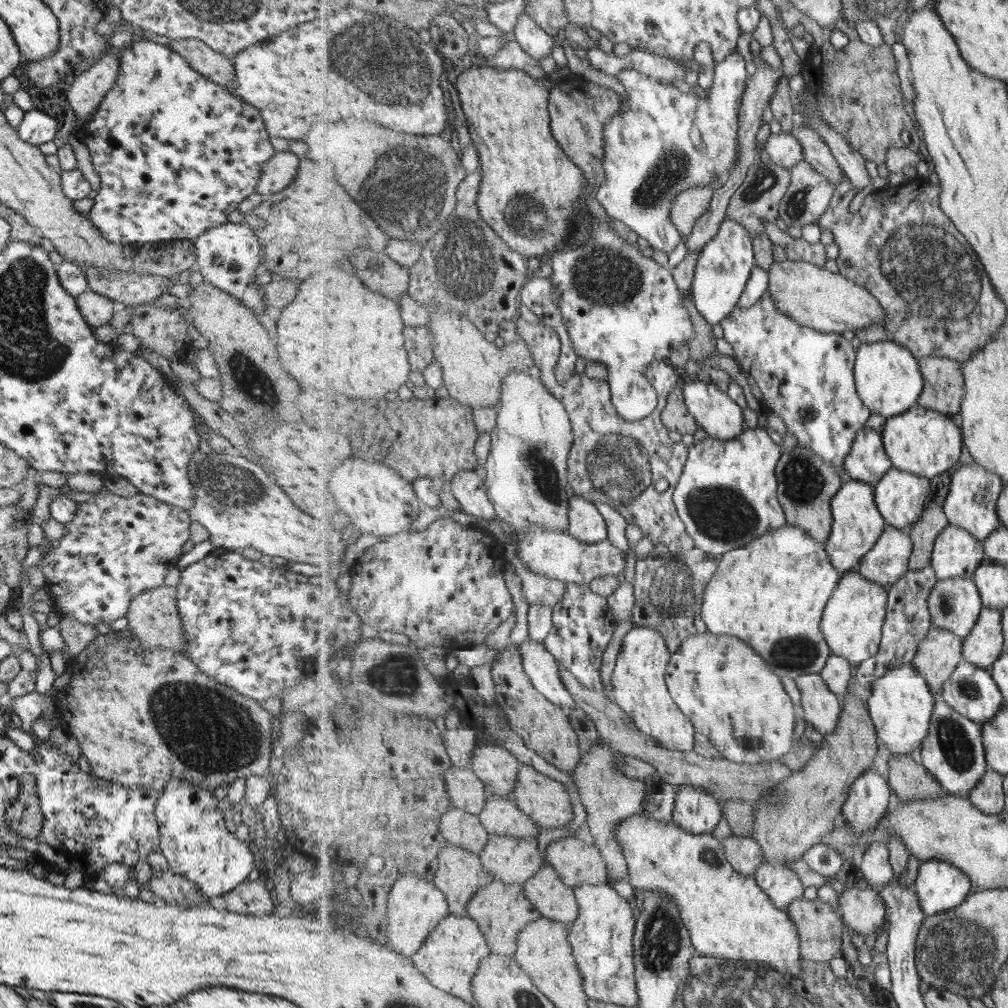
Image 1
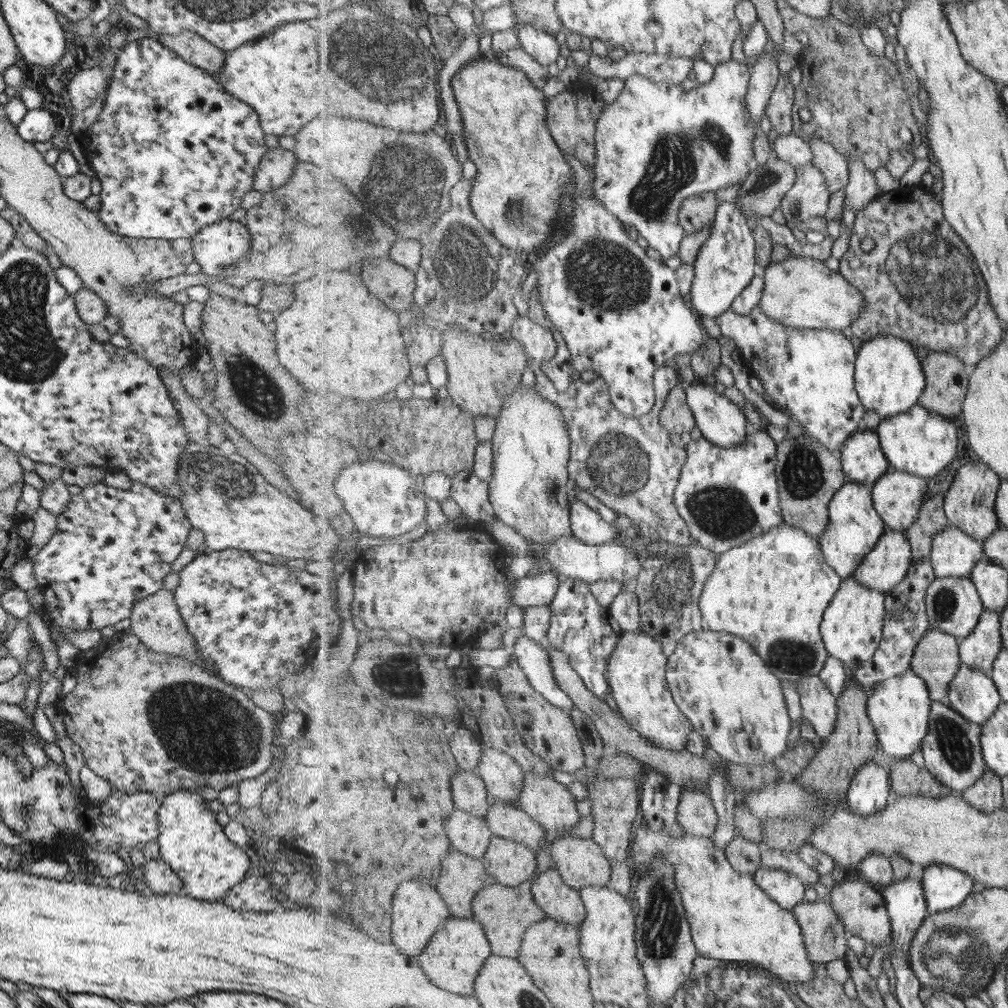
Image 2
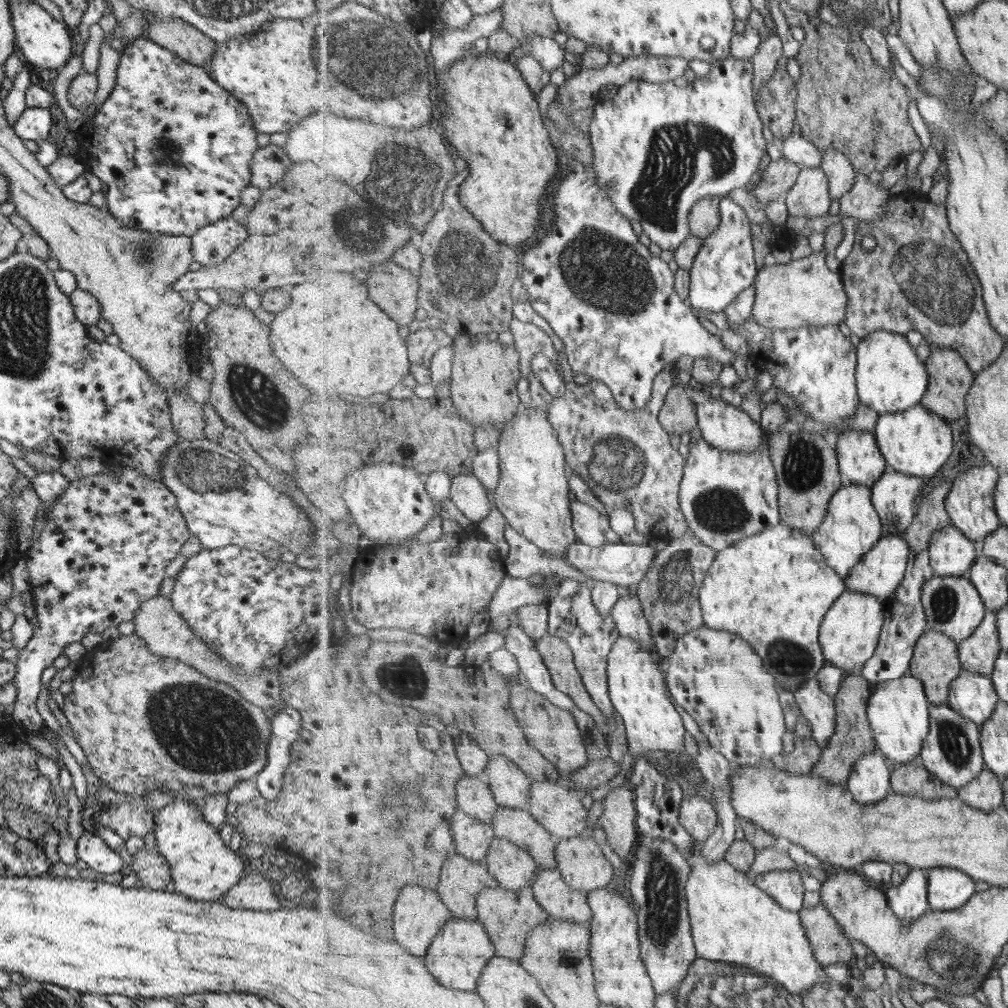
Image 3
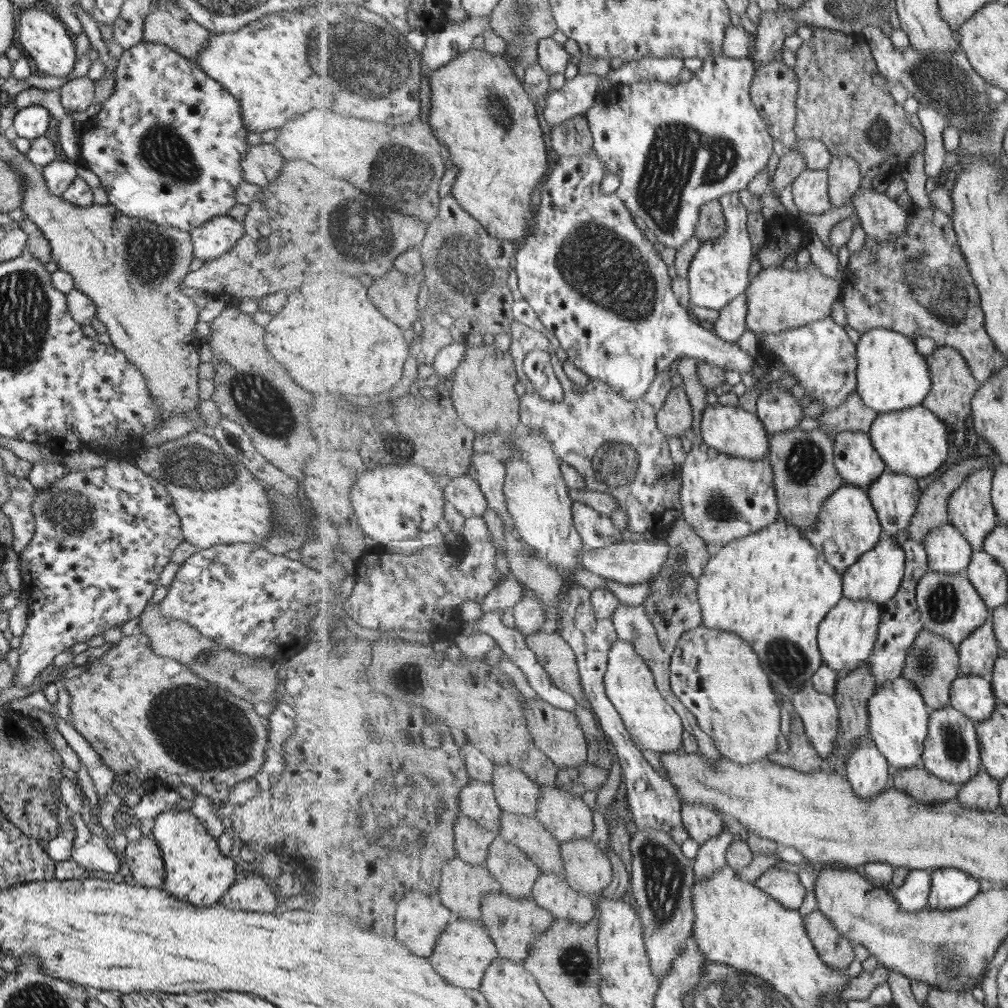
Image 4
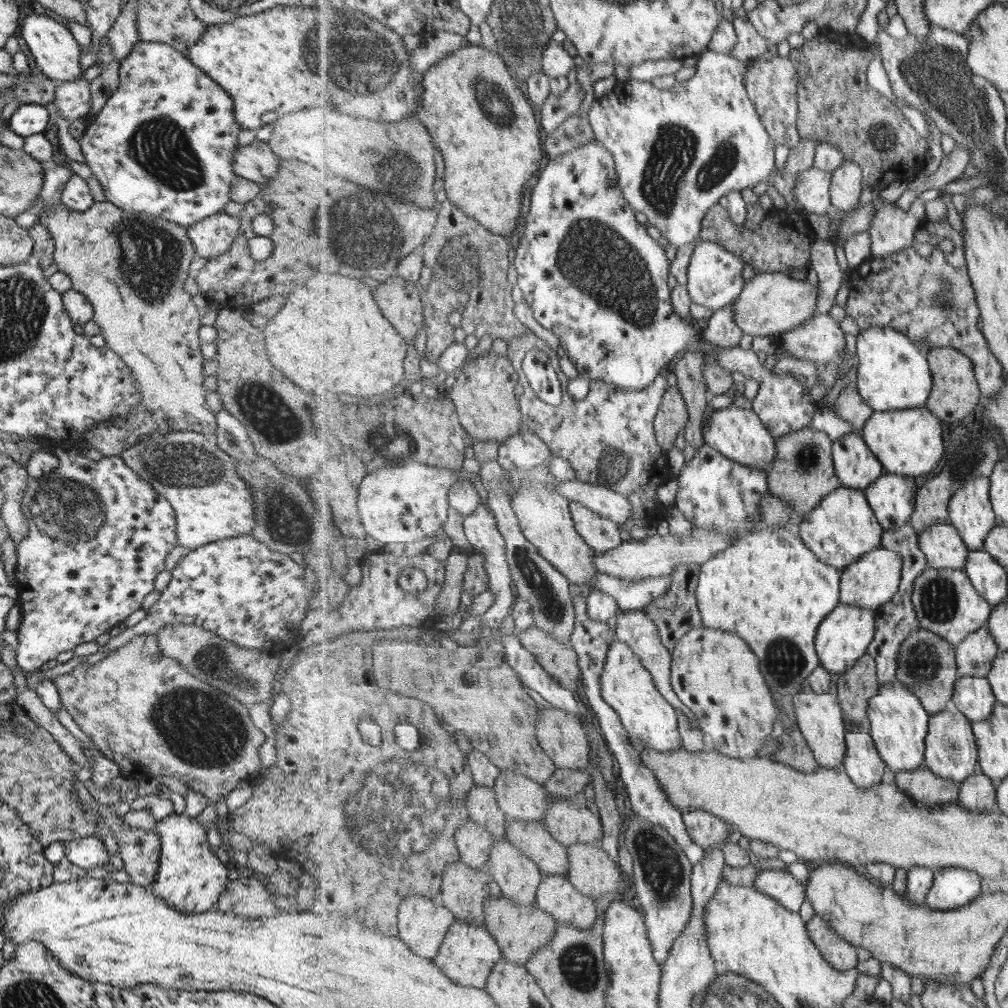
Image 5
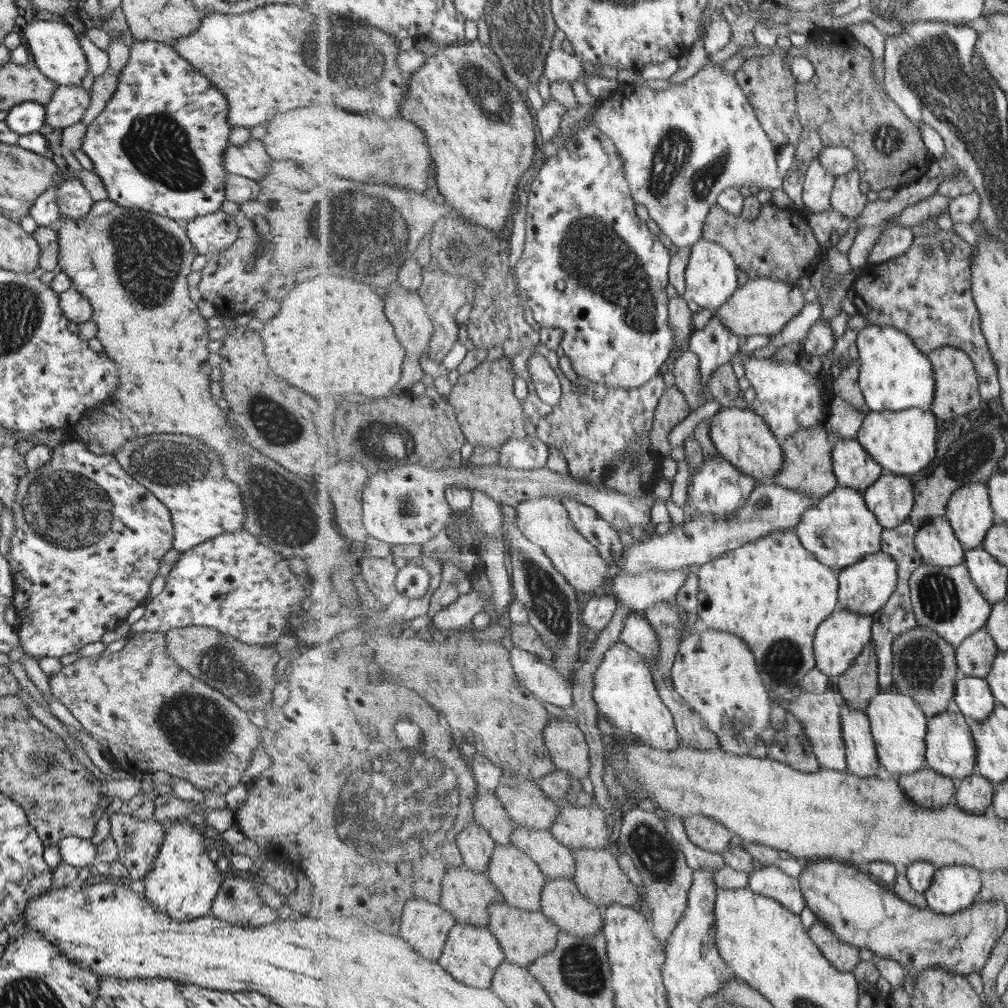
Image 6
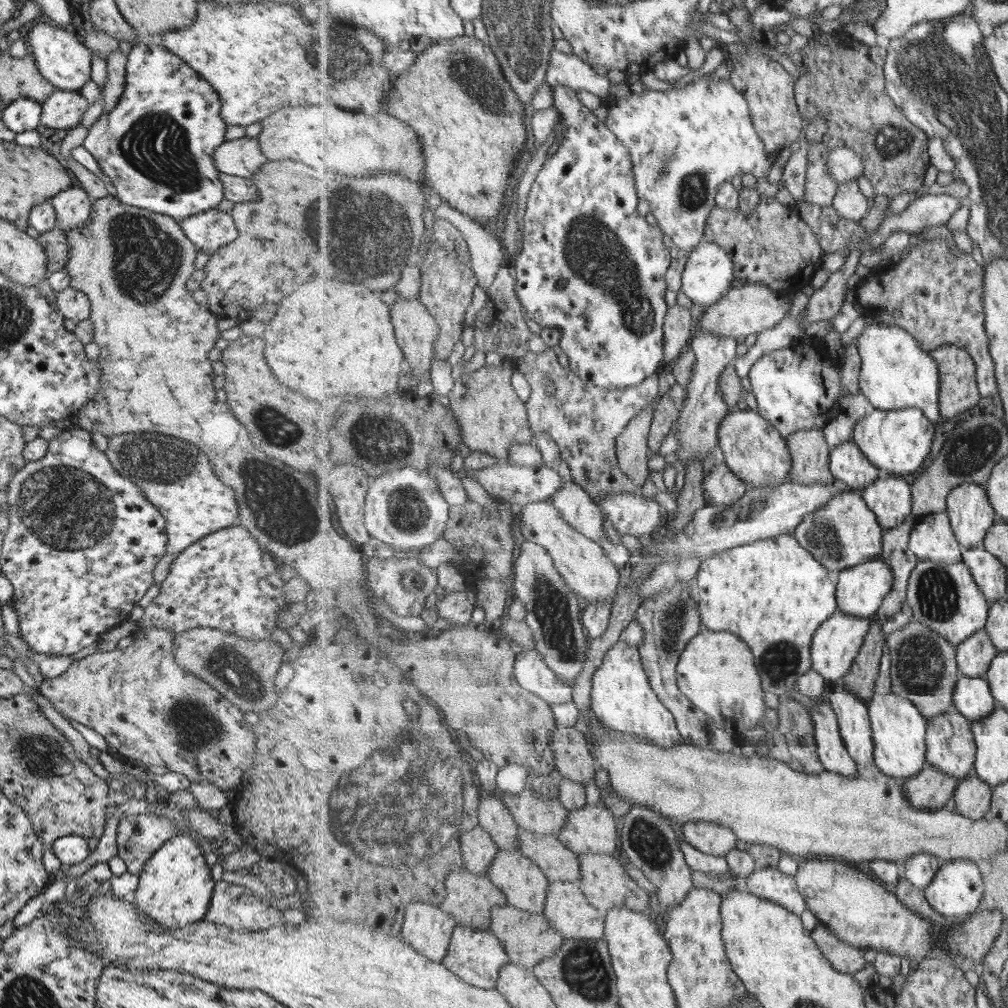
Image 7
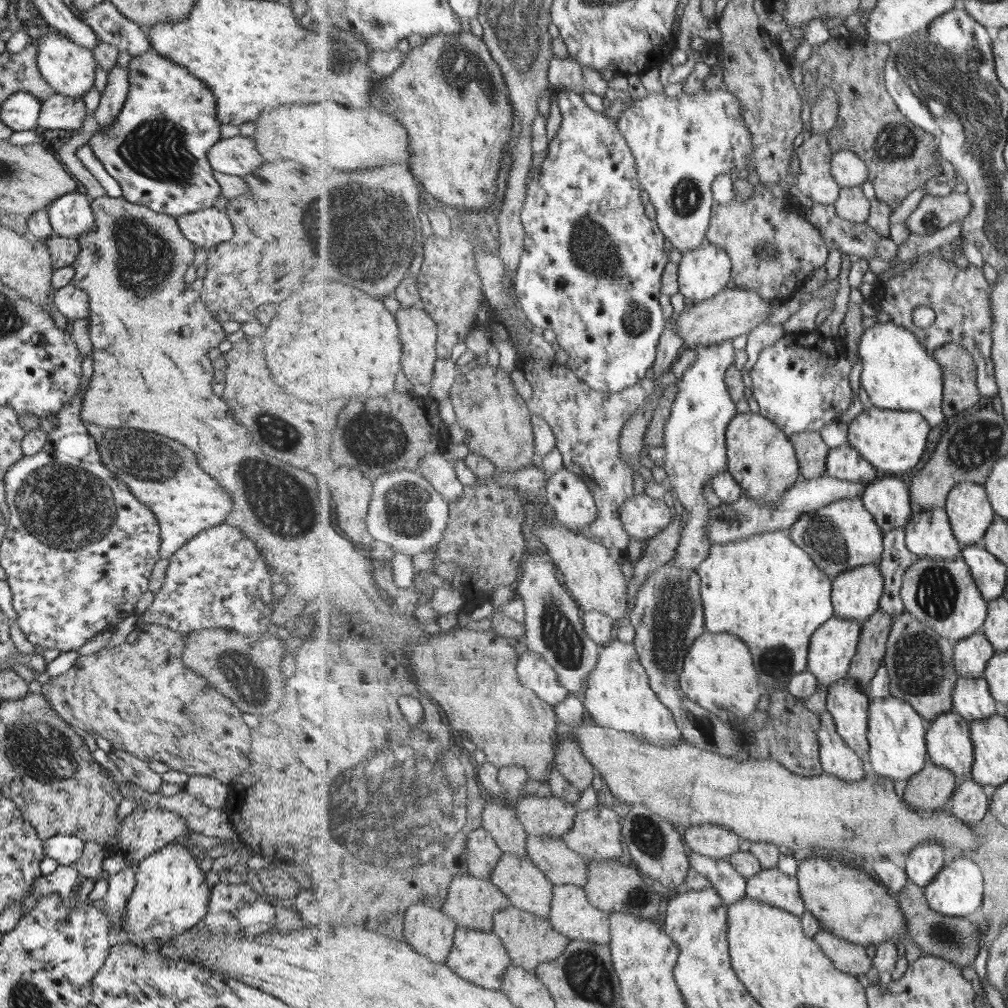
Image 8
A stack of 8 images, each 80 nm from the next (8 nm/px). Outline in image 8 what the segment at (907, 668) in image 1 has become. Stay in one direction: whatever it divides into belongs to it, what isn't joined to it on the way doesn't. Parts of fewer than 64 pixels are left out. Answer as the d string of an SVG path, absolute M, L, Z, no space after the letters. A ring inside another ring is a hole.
M891 695L872 698L870 703L870 758L874 772L893 780L909 780L921 773L929 761L926 739L928 723L905 699Z

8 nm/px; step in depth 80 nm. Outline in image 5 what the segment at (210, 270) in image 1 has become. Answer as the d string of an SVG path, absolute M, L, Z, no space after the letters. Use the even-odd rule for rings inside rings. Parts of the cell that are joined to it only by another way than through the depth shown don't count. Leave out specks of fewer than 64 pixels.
M217 213L192 224L186 235L193 245L196 257L210 259L223 254L238 239L241 219L226 213Z

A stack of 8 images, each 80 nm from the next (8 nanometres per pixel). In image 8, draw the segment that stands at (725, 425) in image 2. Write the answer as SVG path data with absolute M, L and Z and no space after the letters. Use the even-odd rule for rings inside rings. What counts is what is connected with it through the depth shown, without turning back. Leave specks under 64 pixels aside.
M739 413L730 422L727 429L727 454L728 466L731 474L740 482L745 494L748 497L757 499L762 505L778 507L786 490L796 485L796 482L803 478L800 474L800 464L795 456L794 445L788 435L781 430L770 418L761 413Z

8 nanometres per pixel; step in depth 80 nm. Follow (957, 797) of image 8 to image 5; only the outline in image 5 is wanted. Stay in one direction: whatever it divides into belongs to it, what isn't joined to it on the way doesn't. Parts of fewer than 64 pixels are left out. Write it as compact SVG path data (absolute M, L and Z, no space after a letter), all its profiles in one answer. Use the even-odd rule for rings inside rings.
M973 774L960 784L958 804L971 811L989 811L999 807L999 786L1003 780L996 783L982 774Z

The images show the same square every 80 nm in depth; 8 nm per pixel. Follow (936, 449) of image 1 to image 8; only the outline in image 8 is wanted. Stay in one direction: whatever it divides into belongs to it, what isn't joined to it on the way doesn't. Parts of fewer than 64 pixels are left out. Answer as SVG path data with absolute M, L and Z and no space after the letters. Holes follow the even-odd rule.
M868 405L866 409L850 422L848 444L853 445L875 468L878 468L881 476L909 472L925 456L927 440L929 440L929 432L931 432L931 429L930 422L919 411L880 409L879 407Z

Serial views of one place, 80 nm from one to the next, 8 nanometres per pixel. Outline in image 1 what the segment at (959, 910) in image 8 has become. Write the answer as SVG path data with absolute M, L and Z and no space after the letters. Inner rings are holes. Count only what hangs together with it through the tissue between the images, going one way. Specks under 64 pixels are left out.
M939 860L919 863L913 883L926 916L955 909L970 895L972 878L959 867Z

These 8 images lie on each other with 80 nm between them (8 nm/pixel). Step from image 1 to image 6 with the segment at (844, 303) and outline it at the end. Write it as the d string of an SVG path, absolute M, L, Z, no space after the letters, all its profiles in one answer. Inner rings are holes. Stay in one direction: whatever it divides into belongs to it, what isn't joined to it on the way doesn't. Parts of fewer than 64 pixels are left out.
M757 277L756 279L749 279L743 285L743 288L735 292L735 295L727 301L727 305L724 305L719 310L713 311L713 316L721 319L721 322L733 334L737 334L738 336L744 336L746 338L753 335L773 336L783 331L785 326L805 309L807 304L805 303L805 296L803 295L803 290L798 285L792 286L786 280L776 279L775 277Z

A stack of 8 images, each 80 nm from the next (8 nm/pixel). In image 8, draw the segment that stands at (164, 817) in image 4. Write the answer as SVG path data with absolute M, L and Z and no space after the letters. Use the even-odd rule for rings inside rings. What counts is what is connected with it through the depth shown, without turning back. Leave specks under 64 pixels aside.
M173 842L163 846L156 852L141 859L134 869L134 889L126 904L122 927L126 930L127 942L133 946L167 944L168 940L184 930L195 928L206 914L210 888L205 883L204 872L198 867L198 860L191 856L192 852Z

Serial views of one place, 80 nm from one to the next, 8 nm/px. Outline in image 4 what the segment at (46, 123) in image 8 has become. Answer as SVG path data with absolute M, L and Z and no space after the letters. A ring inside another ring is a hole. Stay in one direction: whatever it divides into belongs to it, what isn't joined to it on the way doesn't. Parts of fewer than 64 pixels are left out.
M87 76L71 79L57 91L61 107L65 111L83 112L94 102L94 80Z

